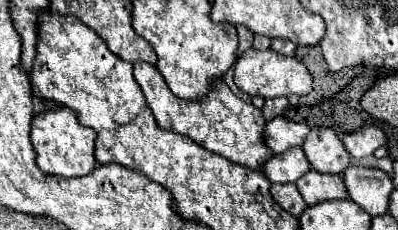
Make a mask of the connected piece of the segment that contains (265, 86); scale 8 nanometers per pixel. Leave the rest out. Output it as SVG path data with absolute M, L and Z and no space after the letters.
M250 49L242 53L234 65L234 83L240 91L248 93L250 97L260 95L264 99L288 97L288 95L308 95L312 91L312 75L308 73L306 65L298 61L296 57L286 57L272 49L266 49L266 51Z

